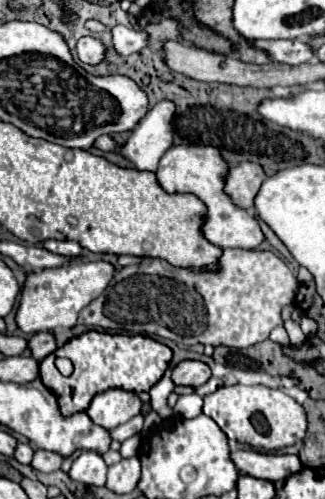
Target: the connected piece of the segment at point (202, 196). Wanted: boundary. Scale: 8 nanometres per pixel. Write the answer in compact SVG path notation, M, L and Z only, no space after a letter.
M176 145L160 159L156 179L162 183L166 193L192 193L206 205L206 215L202 223L202 235L216 247L240 247L240 249L256 249L264 235L254 215L246 209L238 209L230 197L226 197L226 169L230 169L228 161L222 161L222 153L214 149L214 145Z

